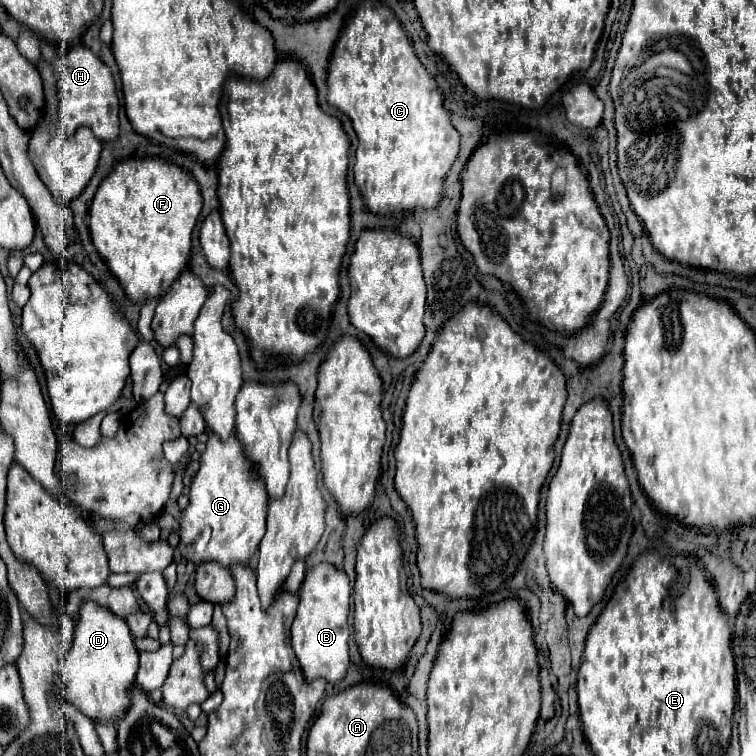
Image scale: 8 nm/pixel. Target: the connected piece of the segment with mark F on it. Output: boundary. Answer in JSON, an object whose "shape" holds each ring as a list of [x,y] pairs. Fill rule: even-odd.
{"shape":[[[161,157],[145,159],[117,159],[113,171],[101,181],[91,209],[89,209],[89,231],[95,249],[109,263],[111,271],[121,281],[125,293],[137,301],[147,301],[149,297],[161,297],[175,277],[187,267],[191,253],[191,235],[201,211],[199,185],[191,173],[177,167]]]}

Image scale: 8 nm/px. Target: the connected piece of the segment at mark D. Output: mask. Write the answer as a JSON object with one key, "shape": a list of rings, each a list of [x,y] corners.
{"shape":[[[83,601],[73,629],[73,645],[57,677],[59,695],[83,715],[99,721],[115,721],[127,709],[127,689],[135,681],[139,651],[133,643],[129,625],[95,601]]]}

